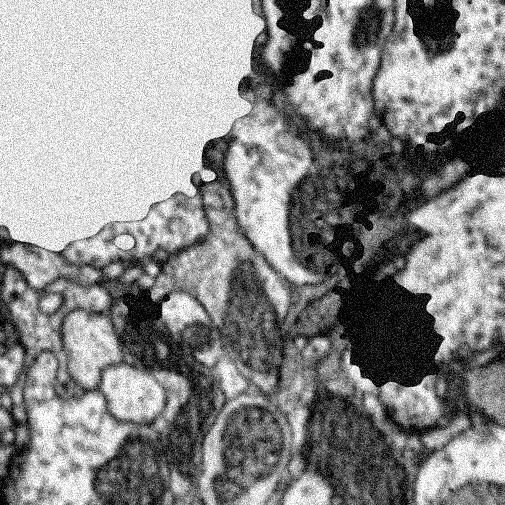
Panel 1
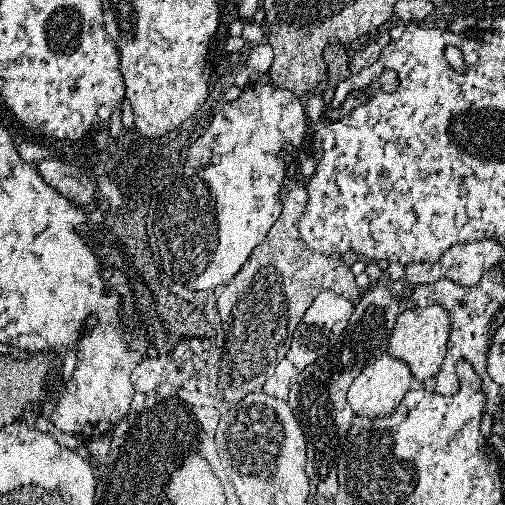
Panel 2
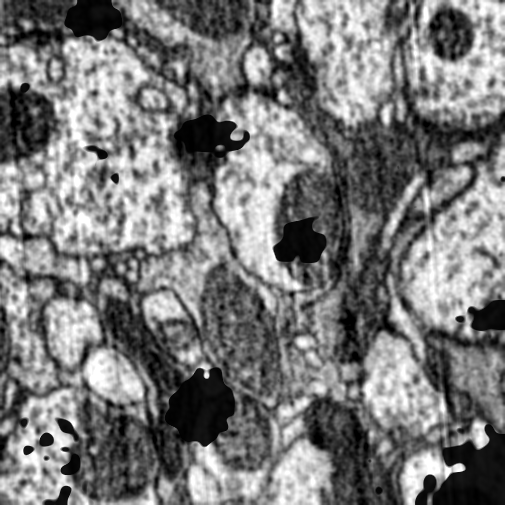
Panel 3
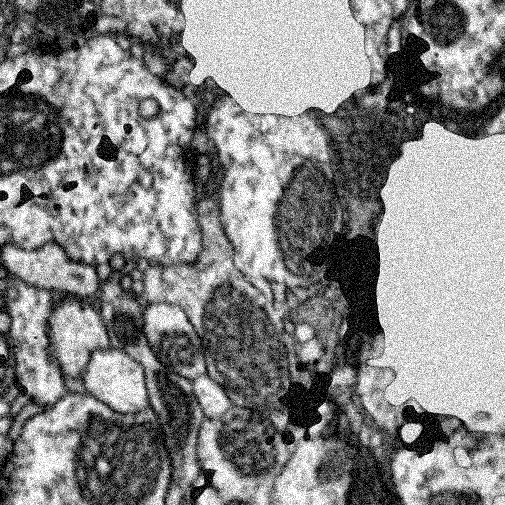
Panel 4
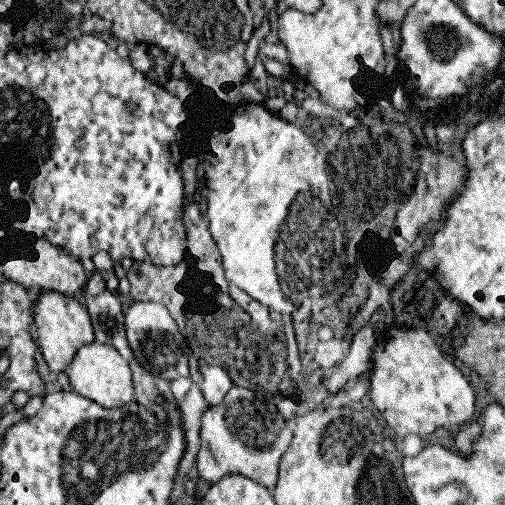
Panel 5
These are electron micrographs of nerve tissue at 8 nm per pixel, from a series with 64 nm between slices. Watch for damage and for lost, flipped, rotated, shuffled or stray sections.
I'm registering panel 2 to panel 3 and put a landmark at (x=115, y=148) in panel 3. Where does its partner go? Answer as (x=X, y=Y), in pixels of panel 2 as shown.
(x=378, y=152)

